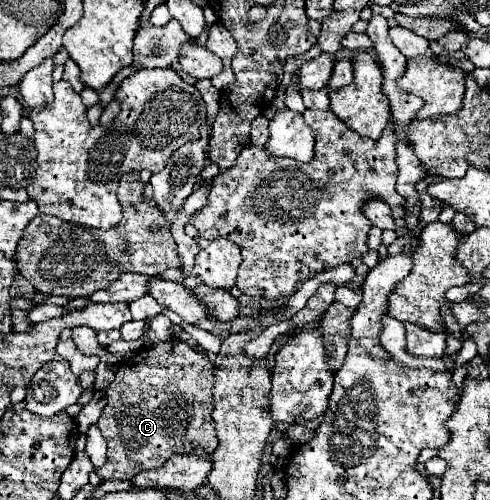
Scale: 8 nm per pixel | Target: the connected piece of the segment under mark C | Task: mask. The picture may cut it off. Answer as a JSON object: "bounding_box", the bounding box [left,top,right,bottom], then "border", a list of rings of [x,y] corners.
{"bounding_box":[97,337,217,481],"border":[[[169,337],[167,341],[155,343],[149,349],[141,349],[131,359],[123,361],[117,367],[115,379],[111,381],[107,395],[107,405],[97,421],[97,427],[101,435],[107,441],[107,463],[97,469],[97,475],[103,481],[115,481],[115,479],[133,479],[137,473],[145,469],[157,469],[163,467],[165,461],[175,455],[213,455],[213,449],[217,449],[217,435],[213,425],[213,361],[191,349],[189,345],[181,343],[175,337]]]}

